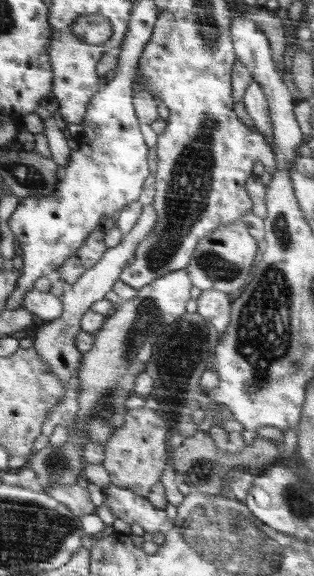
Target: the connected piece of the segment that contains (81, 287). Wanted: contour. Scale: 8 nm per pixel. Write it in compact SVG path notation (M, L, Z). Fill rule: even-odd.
M145 205L142 208L137 224L131 228L129 234L122 236L120 244L116 247L109 248L105 256L90 270L85 272L75 284L60 297L63 302L64 311L60 318L41 323L34 338L34 346L40 354L41 362L47 362L47 368L59 378L64 384L64 398L60 398L60 402L50 410L49 418L44 423L45 436L51 436L55 426L65 426L72 428L76 424L76 414L79 410L77 400L78 392L80 392L79 367L81 367L82 352L77 350L75 346L76 334L80 331L80 322L85 312L91 311L91 306L96 302L105 299L105 295L112 290L113 284L120 279L121 273L128 268L129 262L135 258L135 250L139 247L141 241L147 239L153 229L156 228L158 222L158 212L151 205Z

